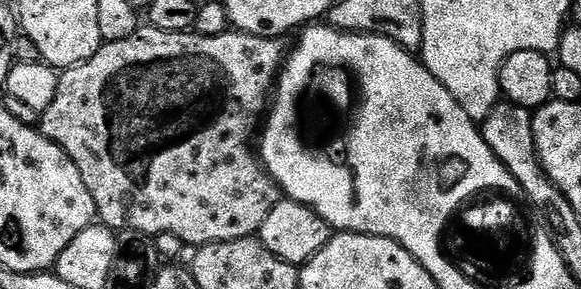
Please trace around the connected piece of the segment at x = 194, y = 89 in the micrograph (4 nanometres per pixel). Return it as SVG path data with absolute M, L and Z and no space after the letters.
M140 27L128 39L107 41L101 49L79 65L61 70L56 87L56 99L40 115L40 131L49 141L56 143L76 163L84 179L84 187L94 200L94 211L97 220L107 229L121 231L131 229L134 233L171 233L180 239L183 246L201 247L212 243L228 243L258 234L264 227L264 219L276 207L280 199L280 190L270 174L262 168L259 154L256 152L256 138L268 109L278 76L284 69L284 49L281 40L272 37L257 37L247 33L228 31L224 35L202 37L199 33L187 31L173 33L153 27Z

